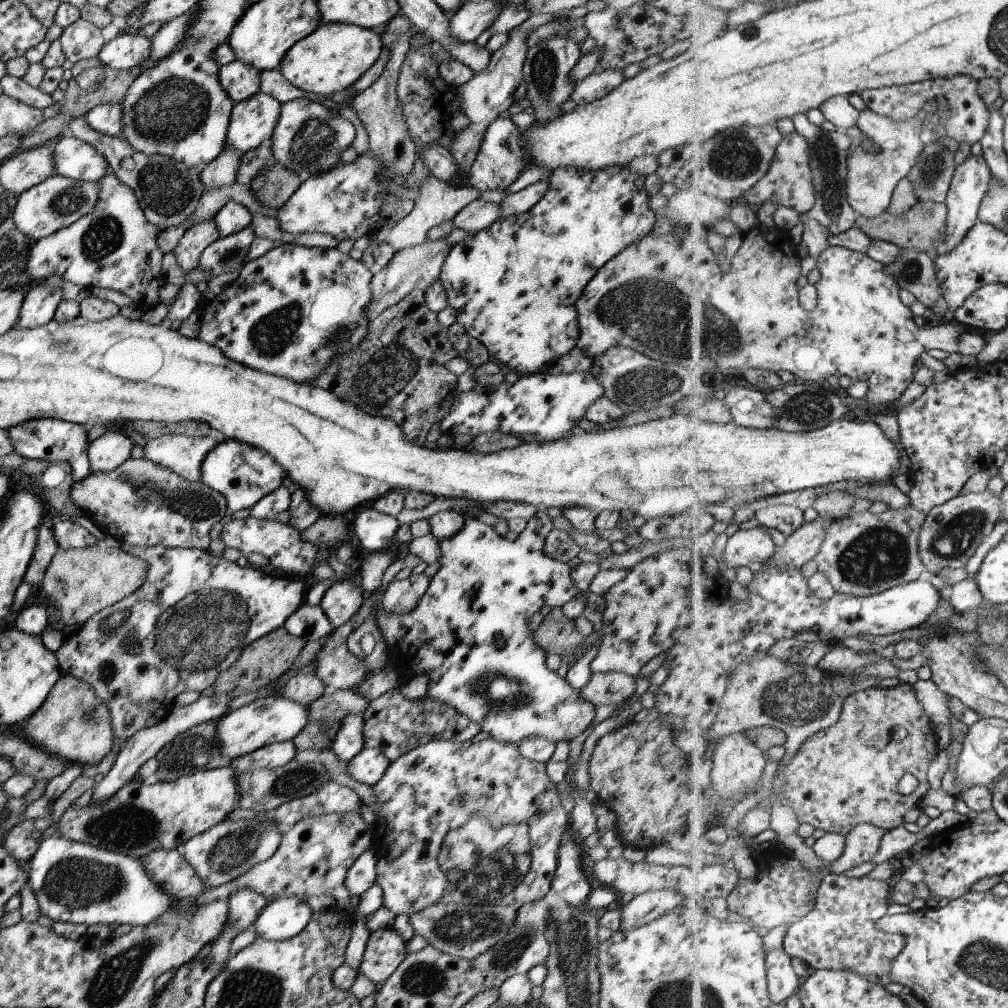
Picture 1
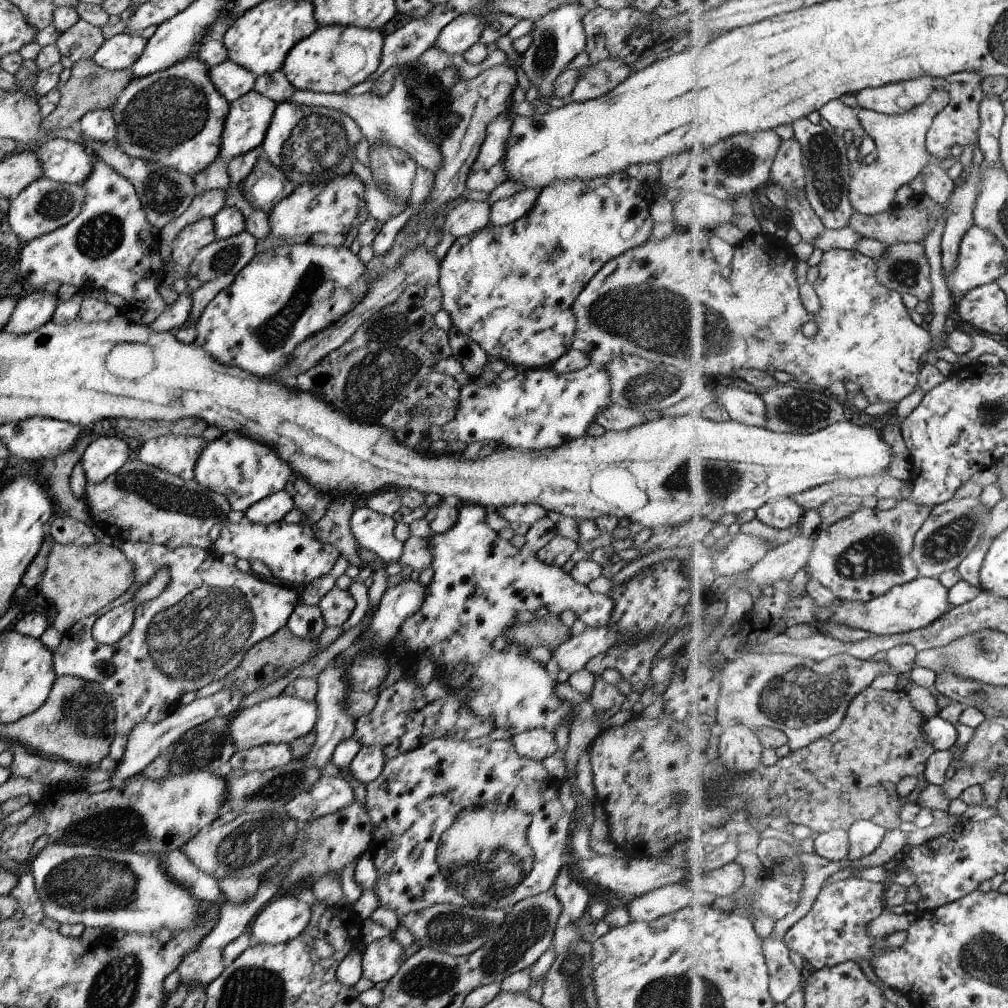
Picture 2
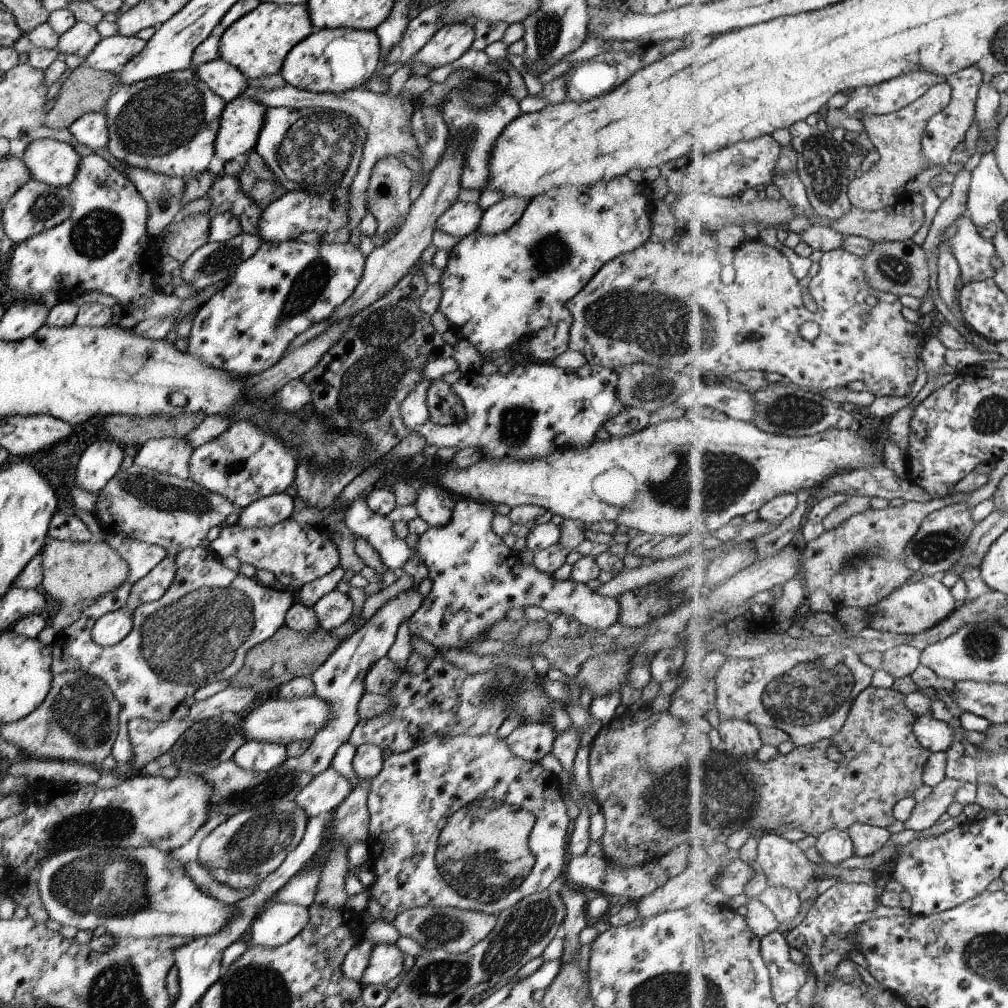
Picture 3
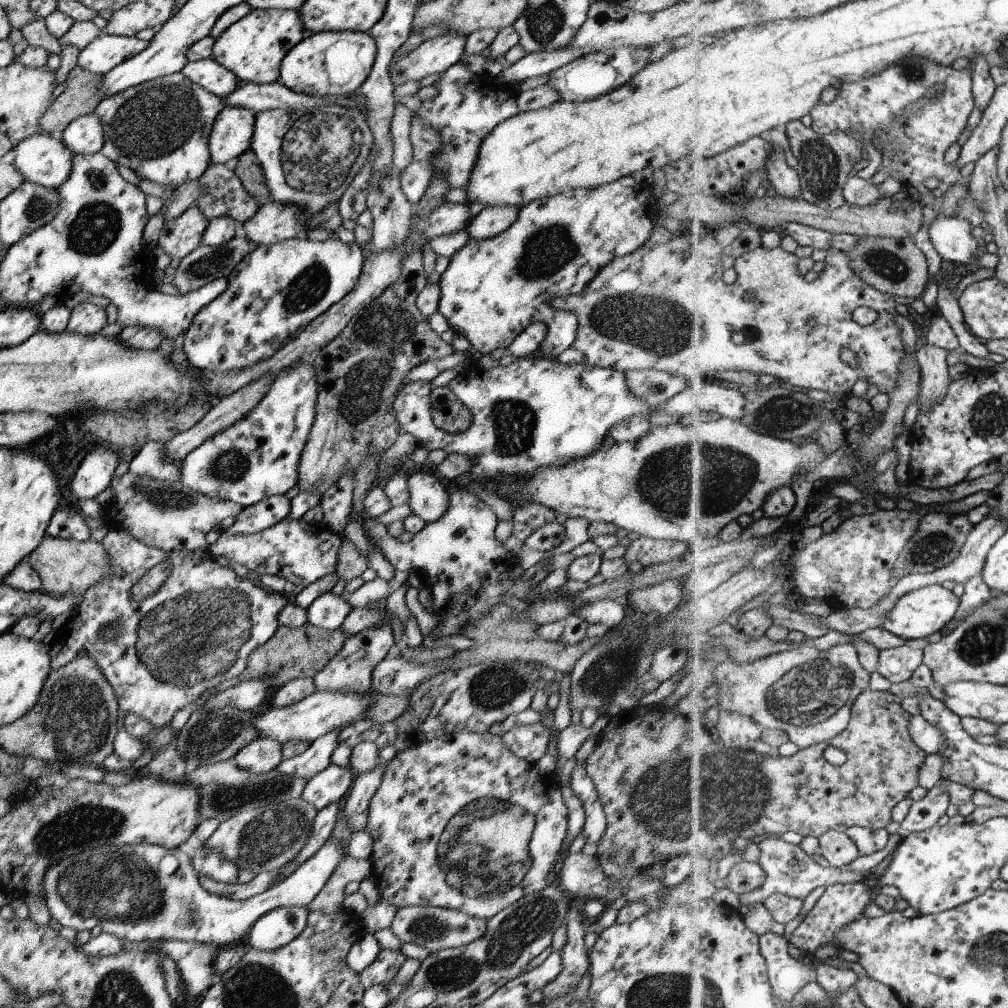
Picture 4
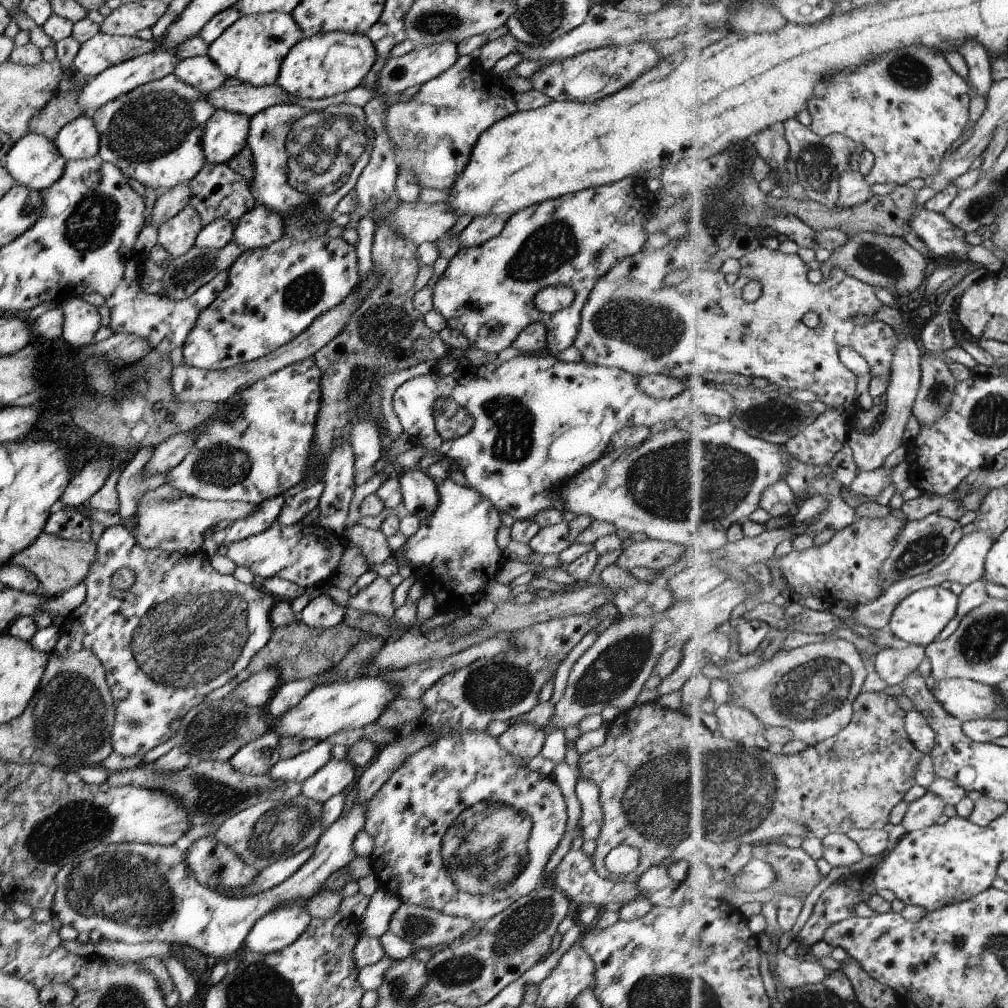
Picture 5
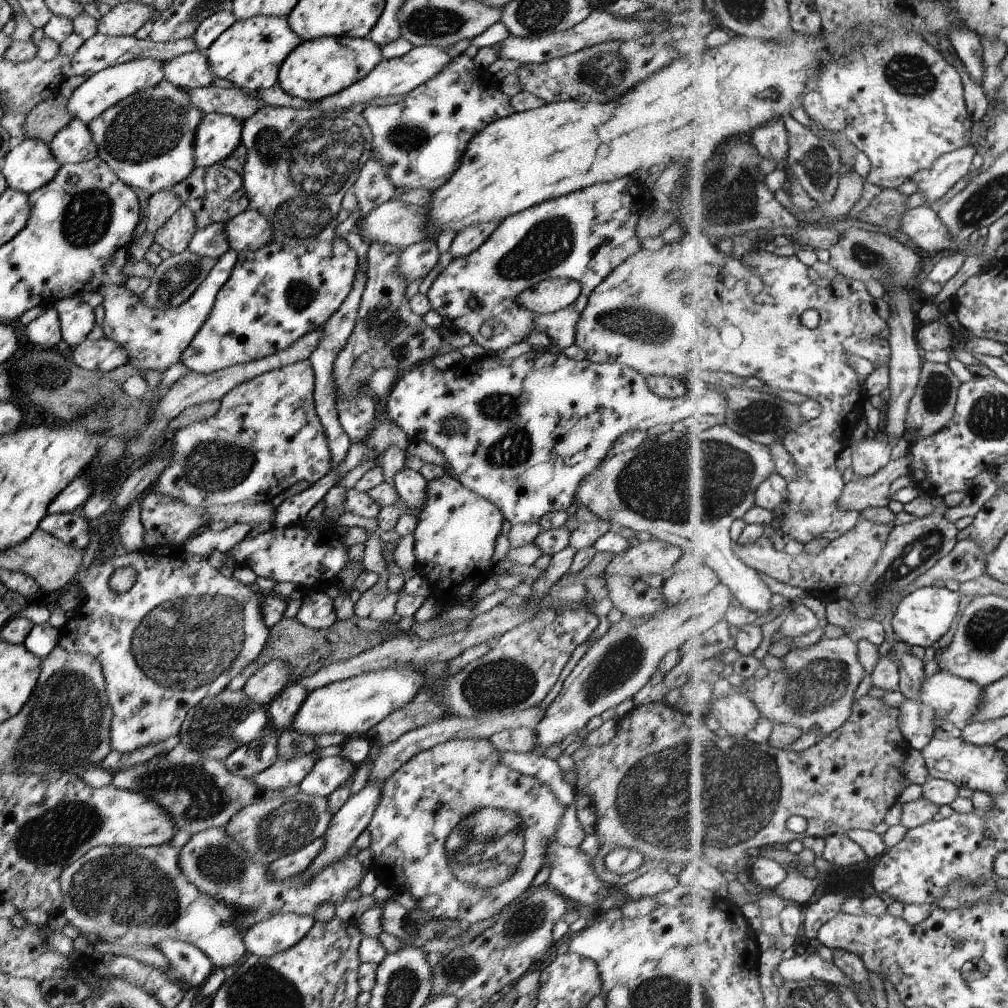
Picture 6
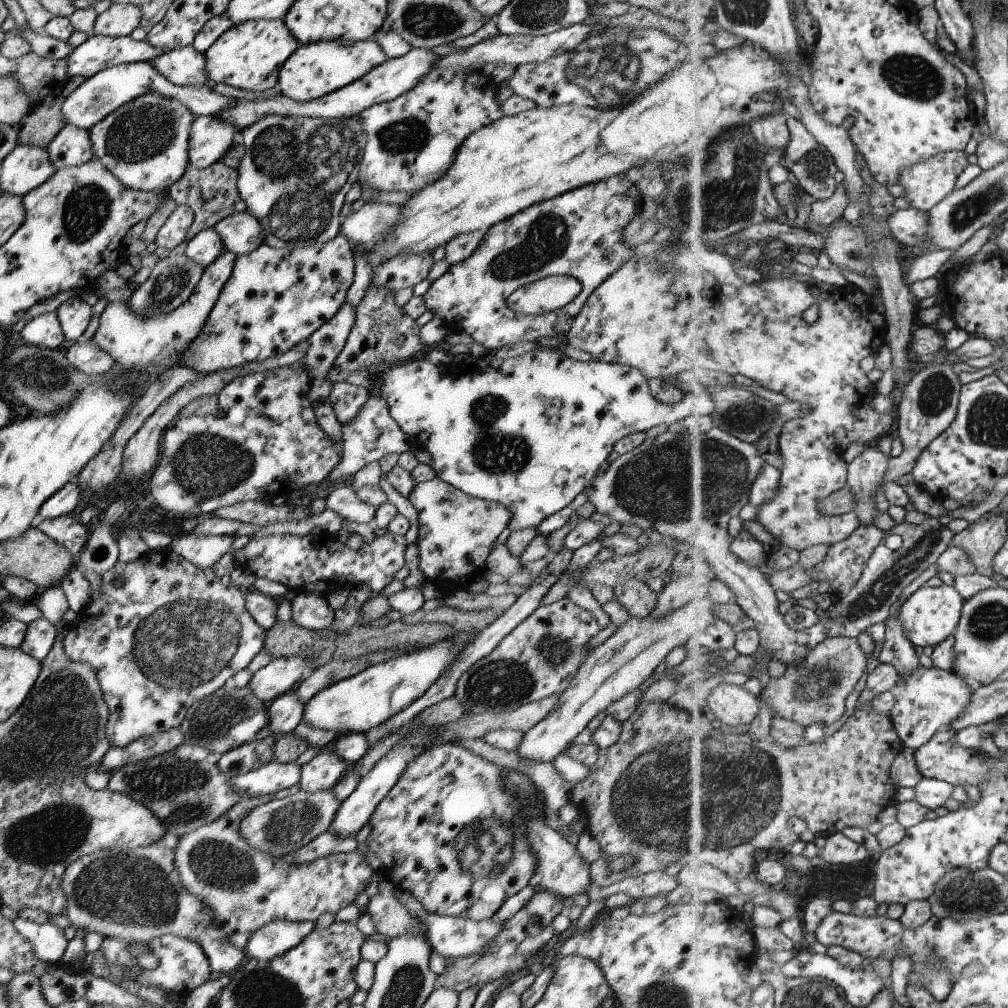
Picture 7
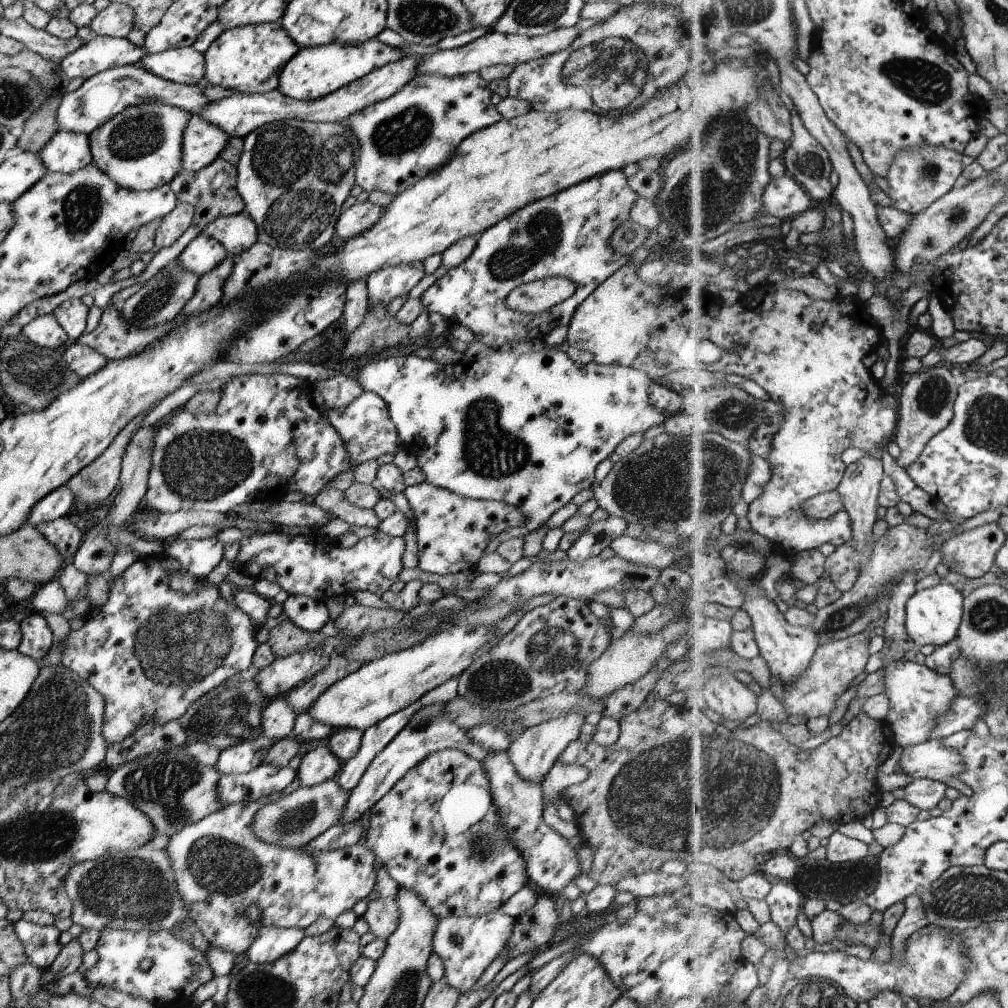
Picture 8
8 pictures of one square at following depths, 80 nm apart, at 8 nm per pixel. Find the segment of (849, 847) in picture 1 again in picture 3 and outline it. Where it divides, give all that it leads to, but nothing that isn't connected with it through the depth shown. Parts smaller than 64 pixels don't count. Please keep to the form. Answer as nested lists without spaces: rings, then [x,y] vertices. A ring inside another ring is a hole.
[[[855,823],[847,831],[854,842],[854,851],[857,857],[872,855],[881,850],[887,844],[887,841],[892,838],[889,830],[871,823]]]

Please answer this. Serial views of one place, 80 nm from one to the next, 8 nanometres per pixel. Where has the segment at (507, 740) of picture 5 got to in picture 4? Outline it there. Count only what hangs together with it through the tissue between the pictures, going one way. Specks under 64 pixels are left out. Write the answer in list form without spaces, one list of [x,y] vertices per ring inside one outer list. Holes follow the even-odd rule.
[[[541,723],[520,725],[500,734],[502,743],[517,758],[528,763],[537,762],[547,753],[551,730]]]

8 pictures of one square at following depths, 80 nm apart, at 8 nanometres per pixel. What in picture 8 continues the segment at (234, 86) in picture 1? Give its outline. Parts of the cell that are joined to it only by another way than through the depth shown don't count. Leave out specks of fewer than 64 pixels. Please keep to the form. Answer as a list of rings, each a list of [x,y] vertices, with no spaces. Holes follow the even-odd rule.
[[[192,46],[147,53],[137,64],[155,76],[182,85],[195,85],[204,77],[202,54]]]

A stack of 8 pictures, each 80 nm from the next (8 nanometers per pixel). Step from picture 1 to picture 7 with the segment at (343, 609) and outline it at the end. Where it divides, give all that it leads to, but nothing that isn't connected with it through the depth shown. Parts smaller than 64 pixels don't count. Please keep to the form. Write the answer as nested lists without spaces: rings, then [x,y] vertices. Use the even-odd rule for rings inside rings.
[[[297,592],[289,603],[291,620],[301,628],[318,631],[327,629],[333,622],[334,610],[327,604],[326,597]]]

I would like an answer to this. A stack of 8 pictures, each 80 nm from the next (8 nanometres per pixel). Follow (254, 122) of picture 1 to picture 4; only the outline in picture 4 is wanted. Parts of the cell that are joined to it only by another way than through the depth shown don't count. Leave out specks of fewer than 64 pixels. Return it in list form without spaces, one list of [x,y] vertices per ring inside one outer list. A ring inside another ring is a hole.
[[[225,105],[215,117],[208,136],[210,162],[222,165],[250,148],[255,114],[247,107]]]

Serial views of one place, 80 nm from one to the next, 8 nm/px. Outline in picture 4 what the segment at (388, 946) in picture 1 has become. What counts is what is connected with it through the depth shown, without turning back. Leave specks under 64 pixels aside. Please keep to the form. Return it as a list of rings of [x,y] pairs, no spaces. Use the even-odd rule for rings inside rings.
[[[381,949],[375,960],[358,974],[360,985],[366,989],[373,985],[388,984],[404,959],[405,956],[400,951]]]

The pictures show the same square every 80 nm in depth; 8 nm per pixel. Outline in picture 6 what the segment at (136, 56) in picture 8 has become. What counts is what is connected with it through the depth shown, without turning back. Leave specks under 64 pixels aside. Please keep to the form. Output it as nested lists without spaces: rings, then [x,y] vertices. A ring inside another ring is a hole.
[[[95,33],[77,48],[70,59],[69,73],[89,78],[101,69],[118,65],[131,59],[148,58],[168,61],[169,59],[190,53],[196,50],[192,37],[177,39],[166,43],[154,43],[149,37],[144,39],[135,38],[133,35],[110,37],[101,33]]]

